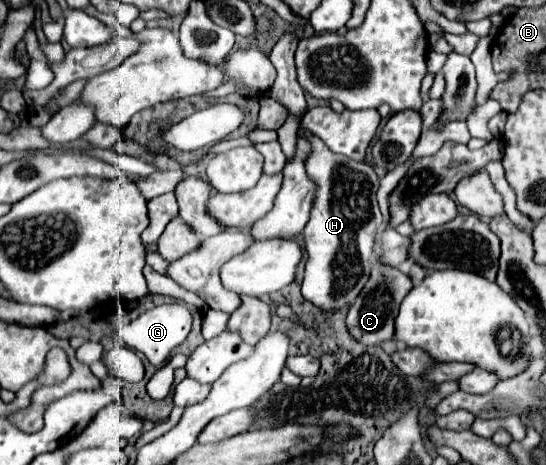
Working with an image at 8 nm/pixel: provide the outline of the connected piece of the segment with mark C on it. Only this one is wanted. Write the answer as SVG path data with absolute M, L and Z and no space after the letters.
M375 264L371 268L369 282L365 284L363 292L357 296L357 300L353 302L353 306L349 308L349 314L345 318L349 334L365 346L375 346L375 344L381 344L385 340L391 340L393 338L393 320L399 312L401 300L409 294L409 290L411 290L409 276L397 272L389 266Z

